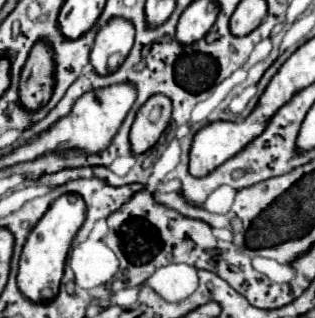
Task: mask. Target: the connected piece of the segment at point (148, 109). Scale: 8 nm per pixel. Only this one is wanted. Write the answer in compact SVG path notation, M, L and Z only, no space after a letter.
M165 95L149 97L137 111L135 123L131 127L131 147L133 153L145 153L151 149L163 131L171 123L171 99Z

